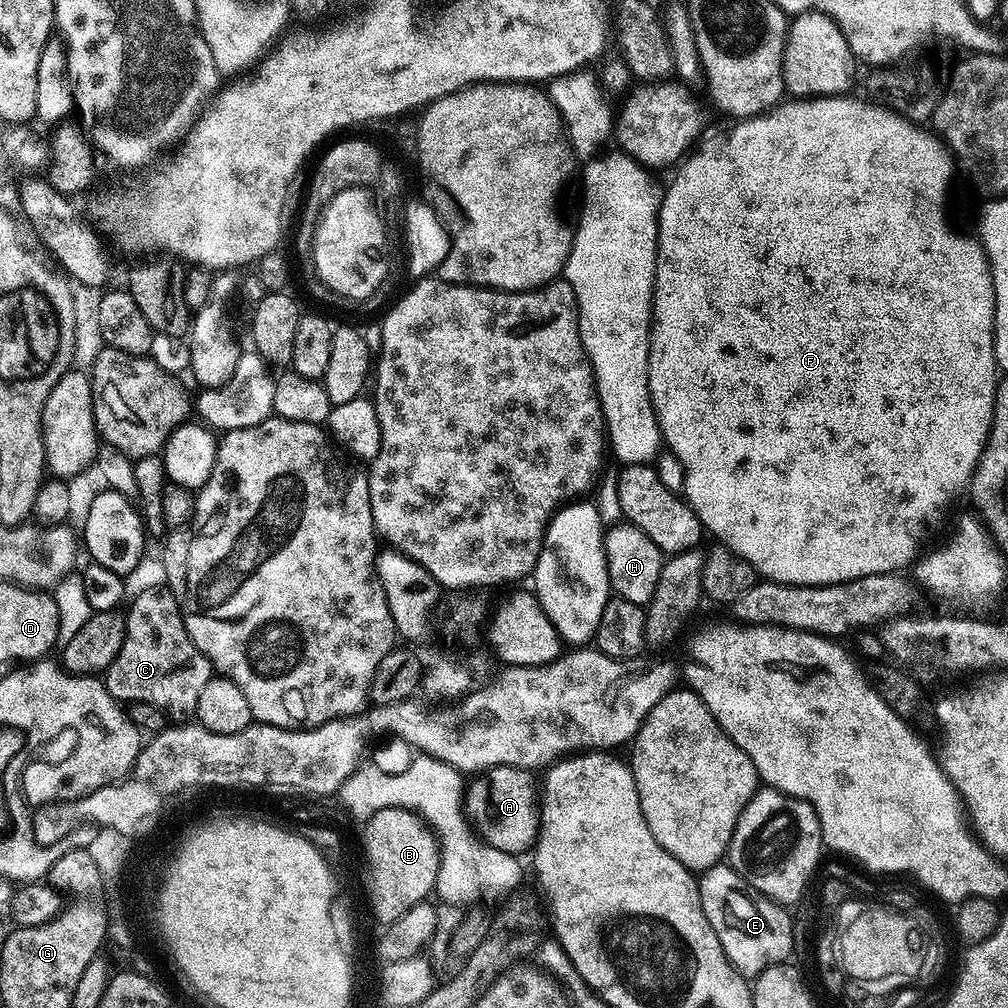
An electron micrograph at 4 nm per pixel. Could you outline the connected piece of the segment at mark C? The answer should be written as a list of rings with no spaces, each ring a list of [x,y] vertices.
[[[167,586],[144,588],[127,605],[122,650],[102,679],[117,702],[146,702],[161,708],[172,722],[188,722],[196,715],[198,694],[214,675],[212,663],[194,646],[178,602]]]

